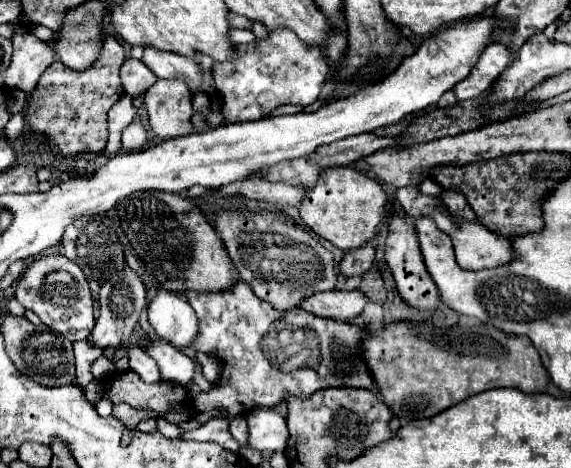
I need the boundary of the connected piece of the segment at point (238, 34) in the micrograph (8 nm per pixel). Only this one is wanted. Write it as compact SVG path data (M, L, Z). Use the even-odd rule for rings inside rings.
M232 28L230 30L230 39L236 44L254 44L257 40L252 31L238 28Z

